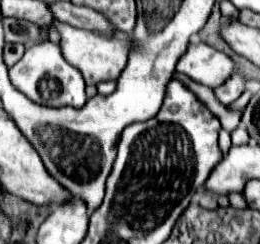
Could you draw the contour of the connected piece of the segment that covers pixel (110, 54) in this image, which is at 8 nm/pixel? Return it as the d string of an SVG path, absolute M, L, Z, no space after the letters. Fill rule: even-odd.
M53 19L53 27L61 35L59 47L61 47L65 61L83 73L83 79L87 85L97 85L101 81L117 81L123 67L127 65L127 55L129 55L129 51L127 51L129 35L127 33L119 31L119 35L115 35L115 39L103 39L101 35L95 35L95 31L83 31L79 27L71 27L67 23L57 23L57 19Z

